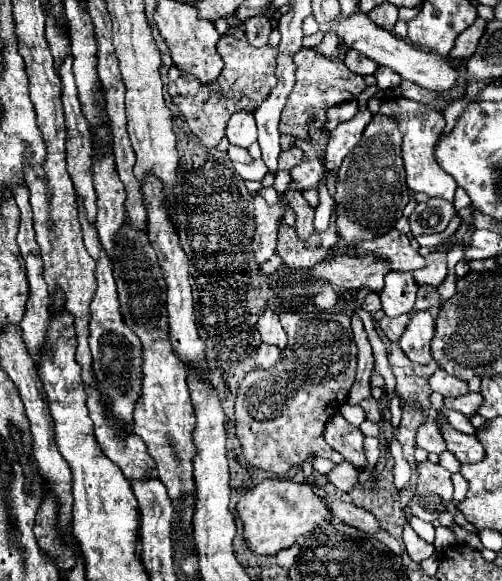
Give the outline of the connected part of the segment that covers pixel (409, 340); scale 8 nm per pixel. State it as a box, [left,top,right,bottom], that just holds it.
[399,310,433,364]

